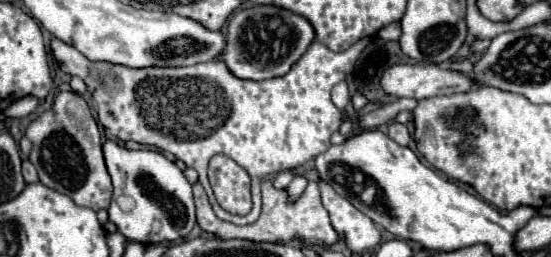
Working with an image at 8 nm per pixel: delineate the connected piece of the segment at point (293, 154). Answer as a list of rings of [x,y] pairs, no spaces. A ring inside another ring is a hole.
[[[55,37],[51,39],[51,51],[61,63],[61,71],[85,81],[97,103],[99,121],[109,133],[121,141],[133,139],[173,153],[199,173],[199,183],[207,191],[219,219],[235,225],[249,225],[255,223],[261,213],[259,183],[263,177],[299,169],[329,149],[329,137],[341,125],[341,111],[331,101],[331,89],[353,71],[359,53],[369,41],[369,37],[361,39],[339,53],[313,41],[285,77],[267,81],[237,79],[219,59],[191,67],[131,69],[113,63],[93,63],[75,47]],[[217,153],[239,161],[251,173],[253,209],[249,215],[231,215],[215,201],[207,181],[207,163]]]

